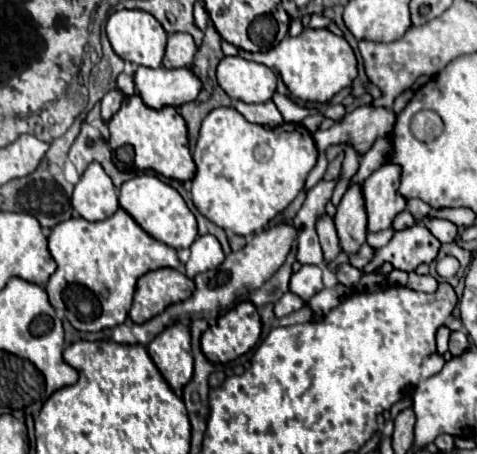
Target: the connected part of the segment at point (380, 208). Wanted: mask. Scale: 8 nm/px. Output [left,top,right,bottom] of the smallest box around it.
[364,162,406,232]

